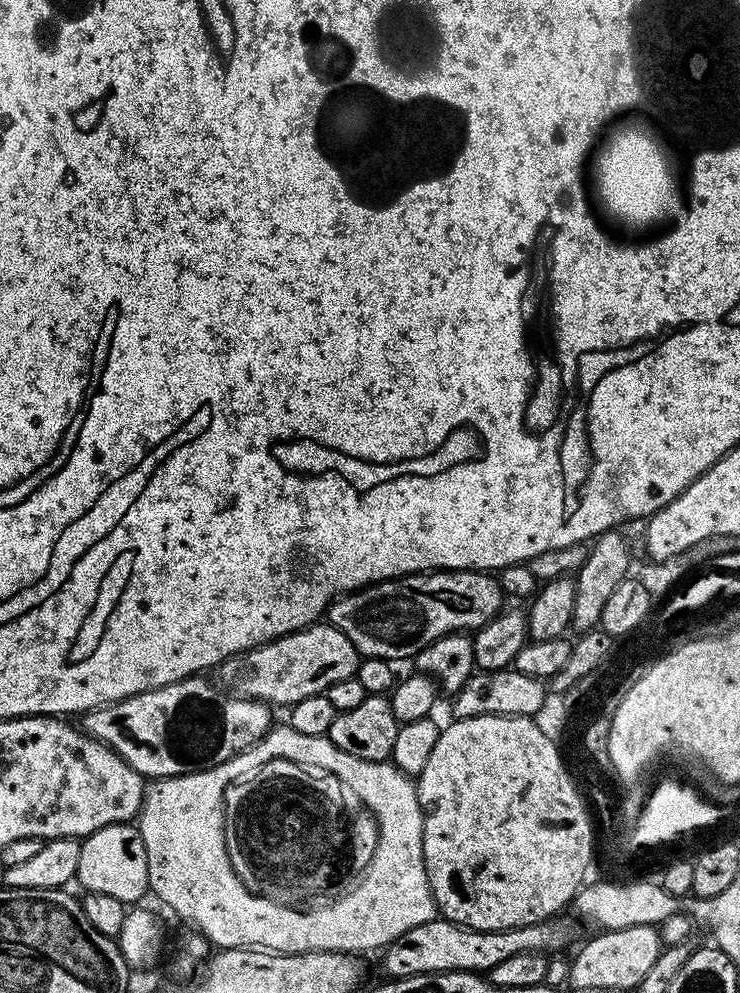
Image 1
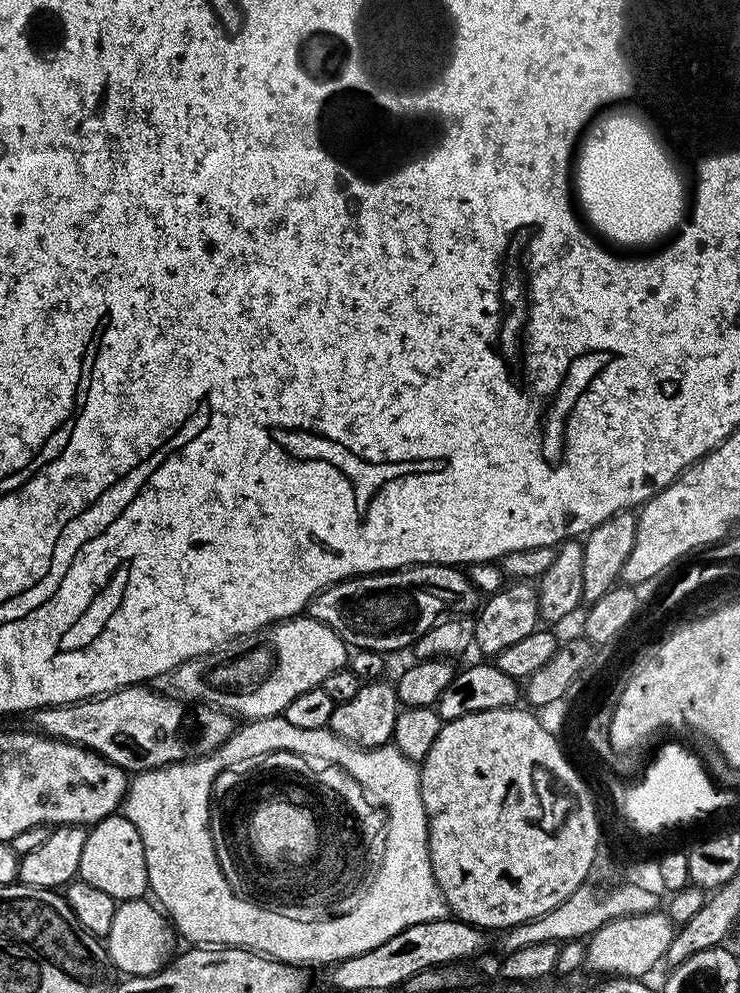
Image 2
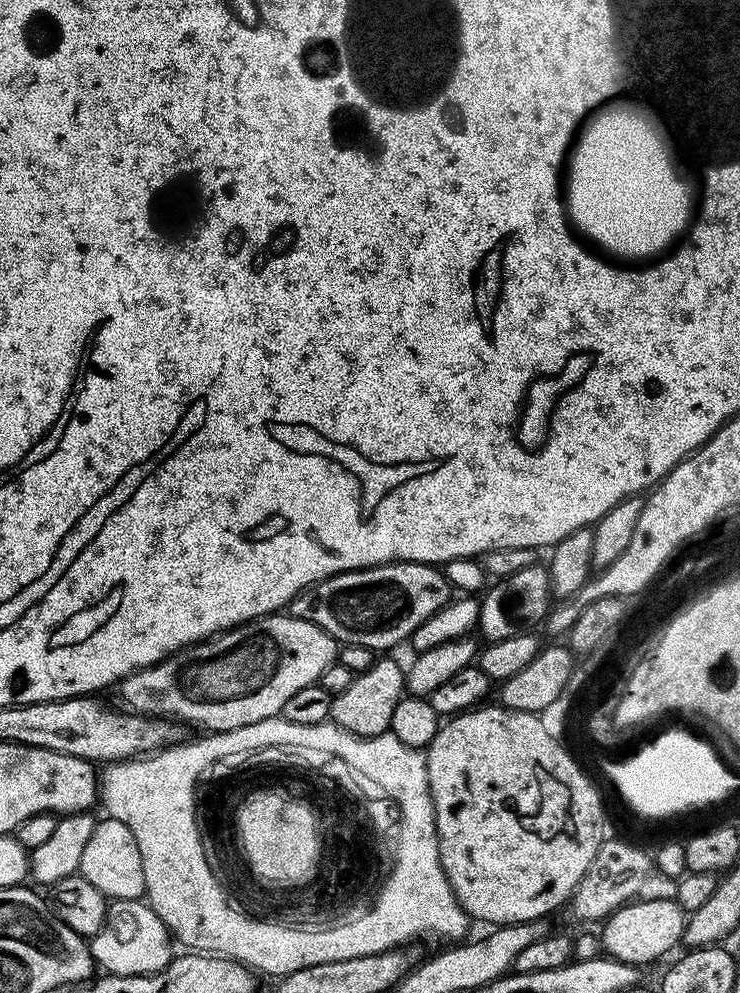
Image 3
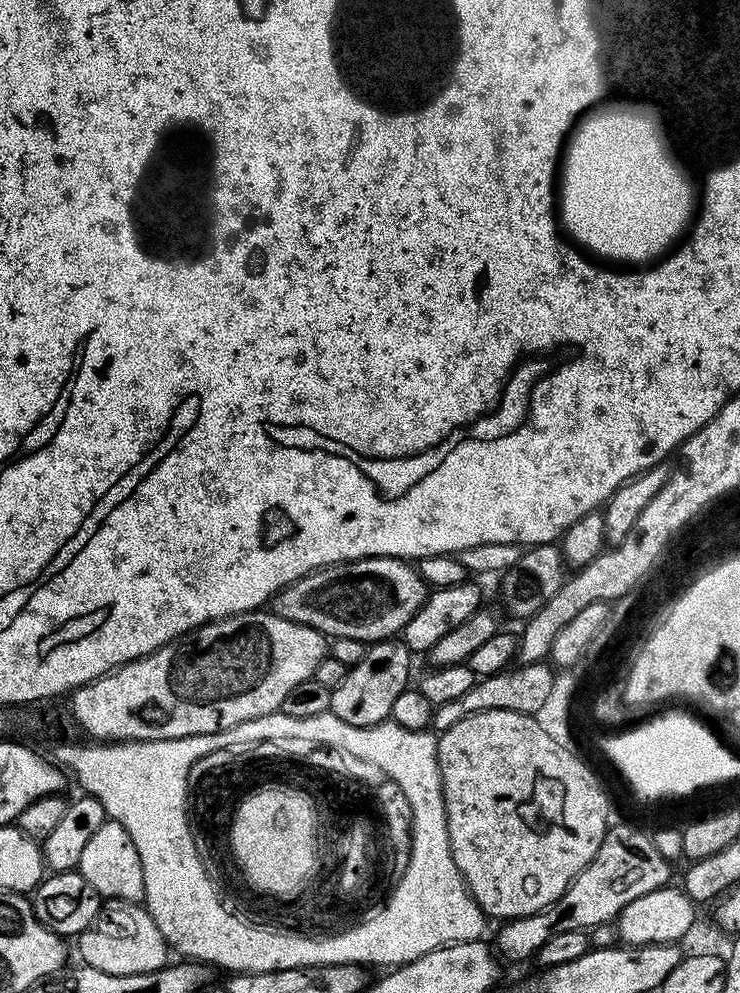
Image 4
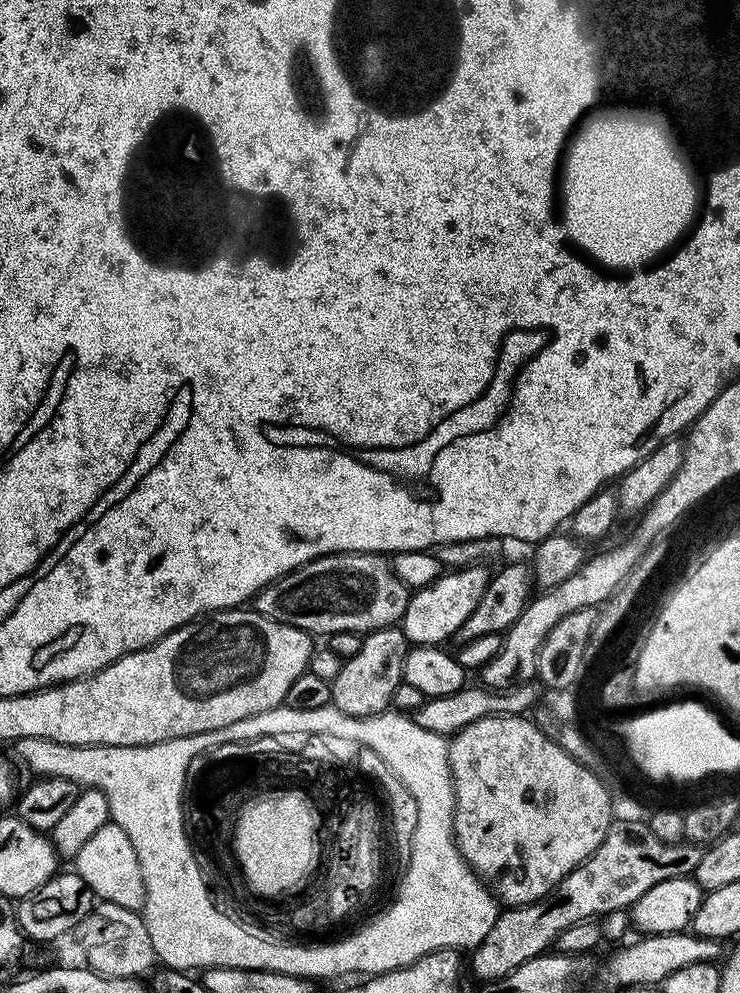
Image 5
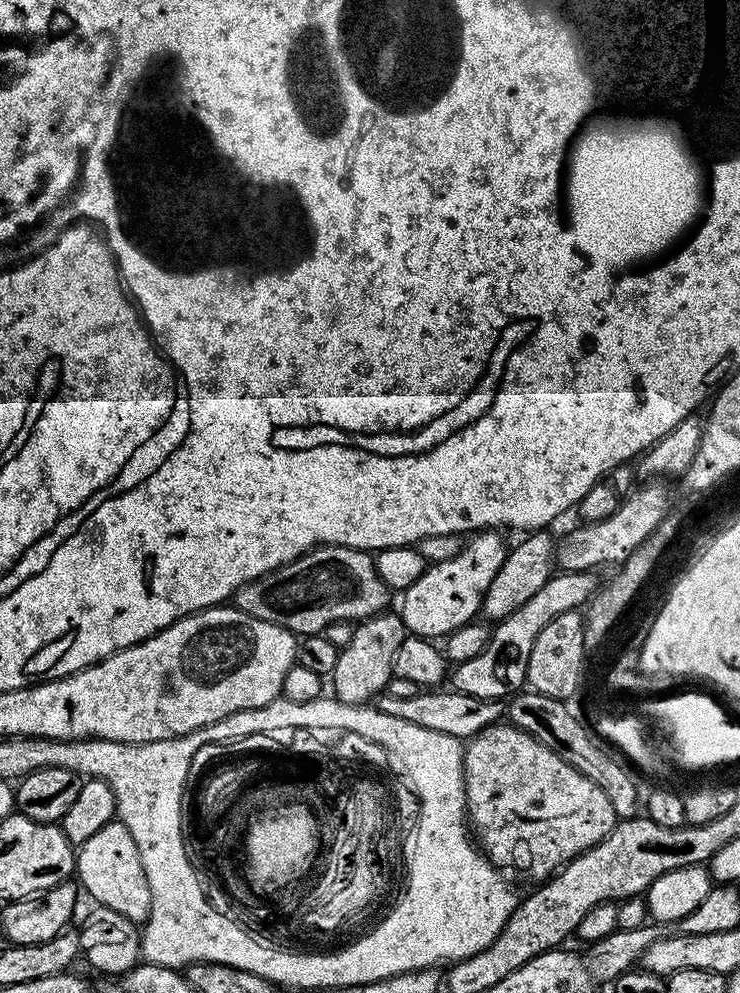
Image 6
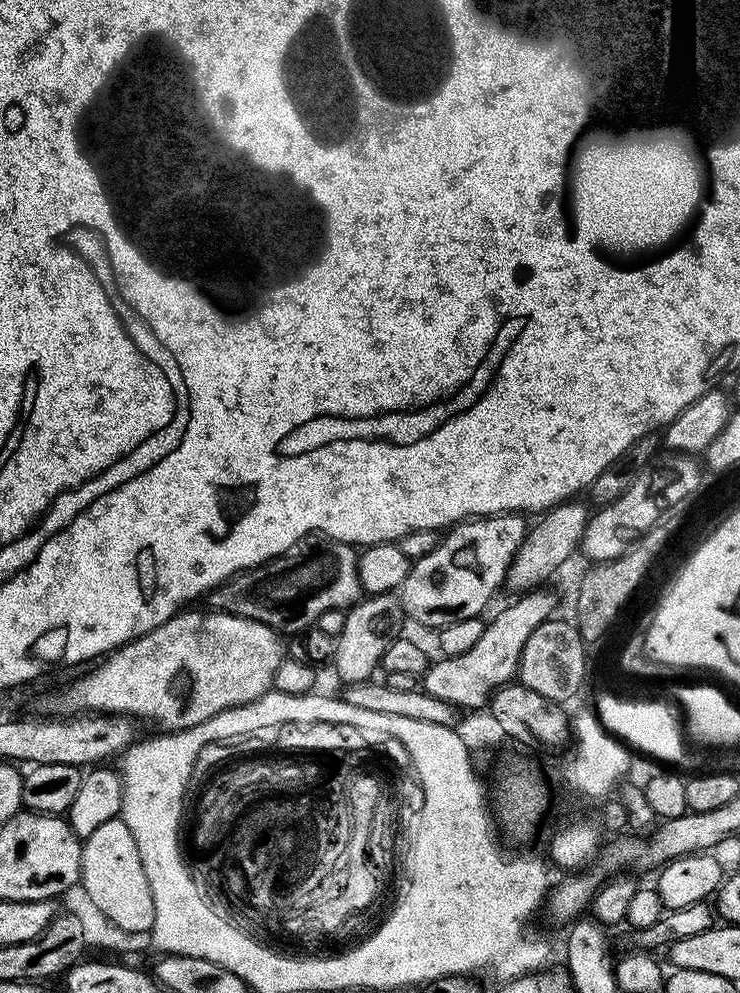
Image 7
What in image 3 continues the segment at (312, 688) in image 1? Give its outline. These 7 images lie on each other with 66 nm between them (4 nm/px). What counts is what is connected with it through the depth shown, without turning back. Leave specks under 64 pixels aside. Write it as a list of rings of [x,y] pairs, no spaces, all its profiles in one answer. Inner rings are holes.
[[[287,614],[259,616],[257,620],[229,628],[227,632],[220,632],[199,644],[191,644],[175,656],[167,656],[154,666],[124,677],[118,685],[119,703],[137,716],[167,718],[185,725],[205,724],[208,732],[238,730],[238,726],[250,726],[250,722],[262,722],[262,718],[281,715],[292,695],[317,683],[320,675],[337,660],[337,641],[318,625]]]

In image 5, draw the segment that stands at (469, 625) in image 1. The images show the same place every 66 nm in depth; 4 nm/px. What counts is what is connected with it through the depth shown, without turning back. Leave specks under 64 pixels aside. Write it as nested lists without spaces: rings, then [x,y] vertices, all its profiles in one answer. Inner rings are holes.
[[[332,552],[329,556],[316,556],[273,584],[267,584],[256,593],[254,608],[266,618],[294,626],[316,638],[327,638],[340,631],[367,634],[379,628],[399,625],[406,614],[409,595],[410,589],[400,581],[398,574],[394,574],[391,563],[383,555],[375,552]]]

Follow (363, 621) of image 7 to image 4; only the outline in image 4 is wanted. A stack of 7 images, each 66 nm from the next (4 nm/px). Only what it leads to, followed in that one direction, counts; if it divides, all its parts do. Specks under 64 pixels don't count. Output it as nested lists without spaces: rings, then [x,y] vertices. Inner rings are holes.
[[[403,639],[381,640],[369,647],[362,662],[348,669],[346,678],[332,689],[330,711],[350,726],[374,726],[391,717],[394,701],[410,686],[408,675],[412,672],[413,653],[408,651]]]

